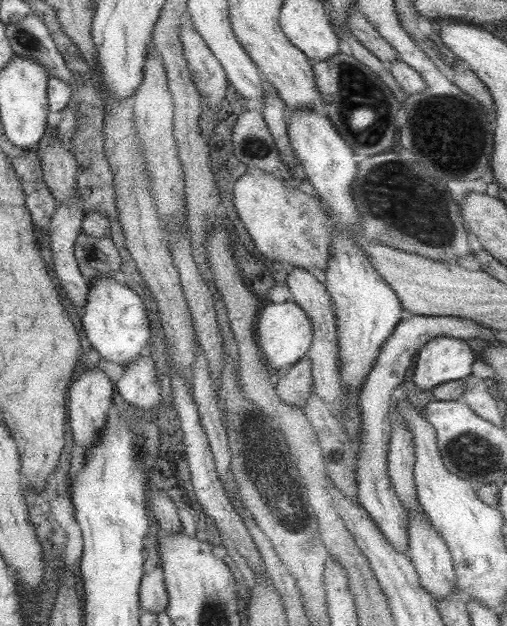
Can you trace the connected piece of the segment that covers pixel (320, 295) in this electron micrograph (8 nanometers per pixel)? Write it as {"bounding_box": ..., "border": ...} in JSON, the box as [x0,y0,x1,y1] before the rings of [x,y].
{"bounding_box":[285,267,346,415],"border":[[[297,267],[292,268],[292,271],[287,274],[285,285],[290,292],[290,299],[299,305],[311,323],[312,339],[302,358],[310,362],[312,391],[319,400],[330,406],[333,414],[340,415],[346,392],[340,385],[337,331],[330,296],[323,283],[312,276],[312,271],[305,271]]]}

